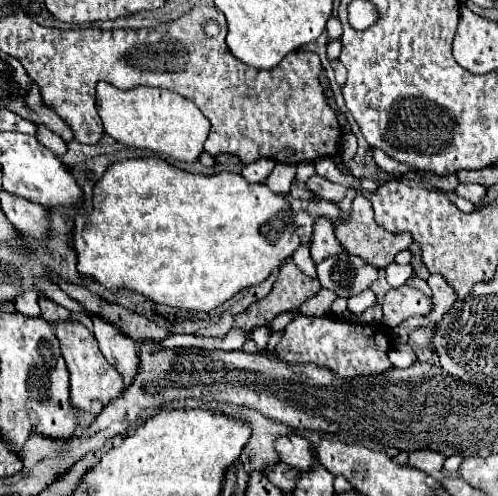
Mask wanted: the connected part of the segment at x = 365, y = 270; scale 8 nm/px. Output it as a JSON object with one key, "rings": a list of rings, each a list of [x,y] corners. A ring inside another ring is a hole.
{"rings":[[[346,252],[322,260],[316,270],[320,284],[342,298],[360,294],[362,290],[370,288],[370,284],[378,278],[378,270],[374,266]]]}

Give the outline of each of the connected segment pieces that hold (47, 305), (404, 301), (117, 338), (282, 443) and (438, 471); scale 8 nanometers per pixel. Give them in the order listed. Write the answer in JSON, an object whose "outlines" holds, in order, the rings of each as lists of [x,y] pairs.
{"outlines":[[[[46,296],[40,298],[40,310],[42,310],[42,318],[46,318],[52,324],[56,324],[58,320],[68,320],[70,318],[70,312],[66,308],[58,306],[56,302],[52,302]]],[[[406,284],[388,290],[384,296],[384,324],[388,328],[398,326],[412,316],[430,314],[432,310],[434,310],[432,298]]],[[[90,314],[90,318],[94,324],[94,336],[100,344],[102,354],[124,376],[126,386],[130,386],[130,380],[134,378],[136,364],[138,364],[138,342],[132,340],[122,330],[118,330],[108,320],[104,320],[102,316]]],[[[292,432],[288,436],[278,436],[274,440],[274,448],[276,448],[276,454],[282,462],[298,468],[300,472],[304,472],[312,466],[310,440],[300,436],[298,432]]],[[[432,450],[410,452],[410,460],[408,460],[410,466],[414,466],[414,468],[426,472],[426,474],[430,474],[436,480],[442,478],[444,462],[446,462],[446,456],[444,454],[438,454],[438,452],[432,452]]]]}

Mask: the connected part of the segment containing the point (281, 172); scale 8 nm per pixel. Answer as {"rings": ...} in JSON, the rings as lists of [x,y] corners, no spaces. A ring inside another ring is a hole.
{"rings":[[[276,164],[272,174],[266,178],[266,186],[270,186],[274,192],[290,192],[292,182],[296,176],[296,166],[294,164]]]}

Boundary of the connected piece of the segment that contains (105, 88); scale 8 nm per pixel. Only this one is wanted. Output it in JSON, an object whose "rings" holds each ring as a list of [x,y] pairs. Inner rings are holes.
{"rings":[[[98,82],[96,108],[102,118],[104,132],[120,144],[162,152],[180,162],[194,162],[208,136],[208,118],[200,114],[194,102],[170,90],[150,86],[120,90],[108,82]]]}

